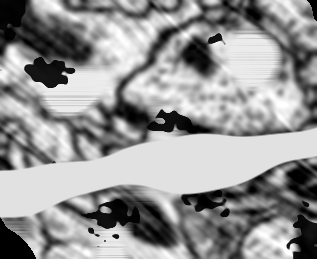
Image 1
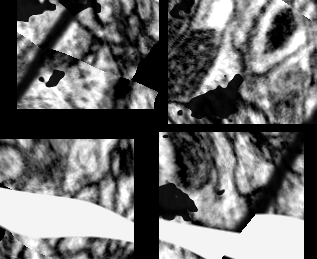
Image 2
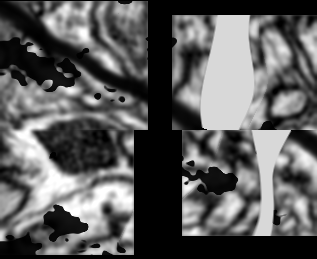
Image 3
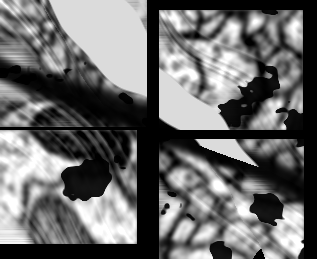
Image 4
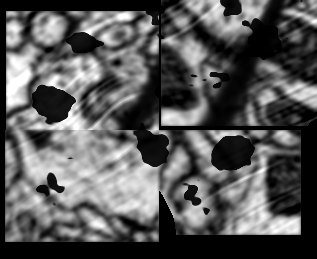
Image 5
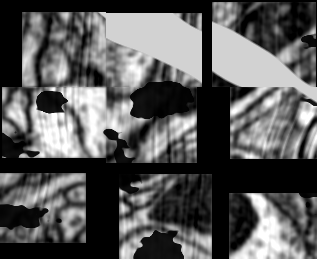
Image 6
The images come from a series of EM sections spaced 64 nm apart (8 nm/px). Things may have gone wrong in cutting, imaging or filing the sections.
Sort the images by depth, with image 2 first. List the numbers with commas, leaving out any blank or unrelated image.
2, 1, 5, 3, 6, 4

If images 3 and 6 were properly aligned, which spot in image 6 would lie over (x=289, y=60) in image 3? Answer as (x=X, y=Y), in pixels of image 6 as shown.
(x=57, y=23)

